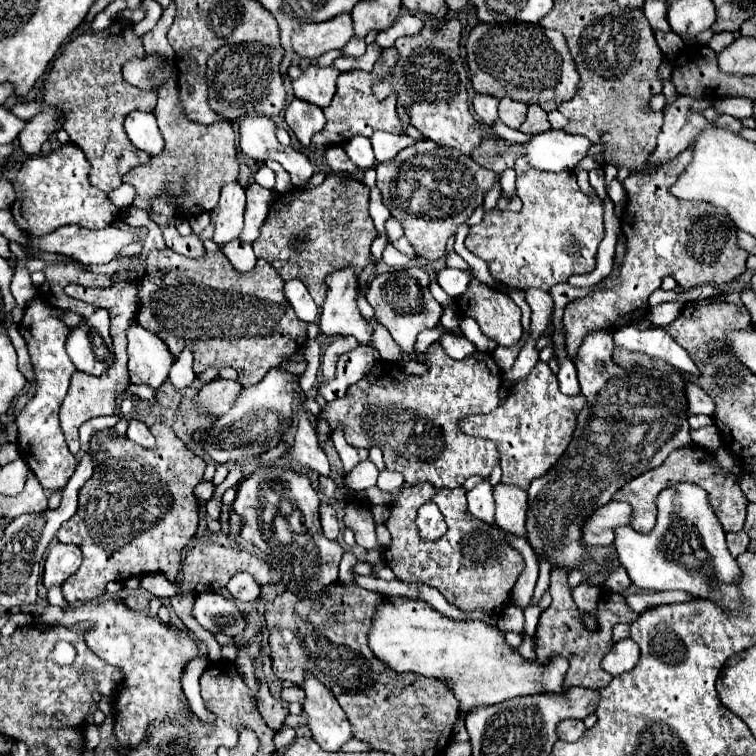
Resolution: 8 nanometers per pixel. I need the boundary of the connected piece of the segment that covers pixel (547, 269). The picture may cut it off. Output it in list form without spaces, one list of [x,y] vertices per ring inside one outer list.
[[[517,158],[517,196],[523,206],[519,212],[503,212],[493,208],[485,212],[483,222],[473,226],[469,236],[465,238],[465,246],[475,256],[489,262],[491,274],[495,280],[503,282],[509,288],[541,288],[549,290],[555,284],[567,282],[573,274],[587,274],[595,268],[597,246],[603,240],[603,202],[599,198],[591,198],[581,192],[573,172],[537,172],[537,168],[529,168],[529,160]]]

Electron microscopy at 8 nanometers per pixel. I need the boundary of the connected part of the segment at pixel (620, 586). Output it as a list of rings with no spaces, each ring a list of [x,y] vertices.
[[[623,566],[611,570],[609,576],[607,576],[607,580],[605,580],[605,588],[611,590],[611,592],[615,592],[615,594],[625,592],[629,586],[631,586],[631,580],[629,580],[629,576],[627,576],[627,572],[625,572]]]

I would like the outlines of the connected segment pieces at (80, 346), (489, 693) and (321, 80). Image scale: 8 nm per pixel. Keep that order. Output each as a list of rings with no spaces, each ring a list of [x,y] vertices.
[[[97,308],[91,316],[71,330],[65,348],[77,370],[101,376],[113,364],[113,344],[109,336],[109,316],[105,308]]]
[[[383,598],[375,608],[369,628],[369,648],[395,672],[415,672],[429,678],[441,678],[460,702],[453,728],[453,741],[469,742],[464,718],[467,710],[493,706],[517,696],[529,694],[565,694],[563,678],[569,662],[553,656],[547,664],[525,660],[515,648],[509,648],[503,632],[483,620],[453,620],[433,610],[427,602],[411,598]]]
[[[309,66],[297,80],[293,80],[293,92],[297,98],[313,102],[319,108],[325,108],[325,106],[329,106],[329,102],[335,94],[337,76],[339,76],[337,68]]]

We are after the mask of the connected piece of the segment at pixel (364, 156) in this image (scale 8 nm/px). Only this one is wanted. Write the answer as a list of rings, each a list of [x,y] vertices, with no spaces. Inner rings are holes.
[[[353,136],[353,140],[343,144],[343,150],[351,158],[351,162],[357,164],[361,170],[367,170],[367,168],[375,166],[375,156],[373,156],[373,148],[371,148],[369,138]]]

